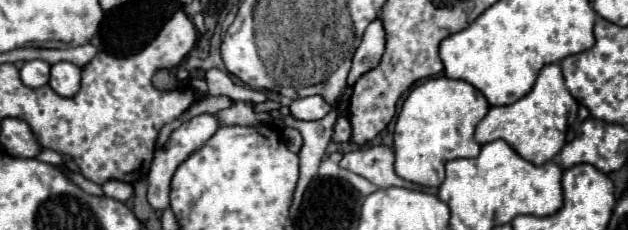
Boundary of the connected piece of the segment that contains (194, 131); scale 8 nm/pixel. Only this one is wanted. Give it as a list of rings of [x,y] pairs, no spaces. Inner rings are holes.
[[[202,113],[202,115],[198,115],[198,117],[192,117],[190,121],[182,123],[176,131],[172,131],[168,143],[166,143],[160,151],[154,153],[154,161],[152,161],[152,167],[150,167],[150,173],[148,173],[148,183],[150,183],[150,185],[148,185],[148,203],[150,203],[154,209],[162,211],[162,209],[168,207],[168,203],[170,203],[170,199],[168,199],[170,179],[172,179],[176,167],[178,167],[190,153],[194,153],[196,149],[200,149],[200,147],[216,133],[218,127],[220,127],[218,117],[212,115],[212,113]]]

